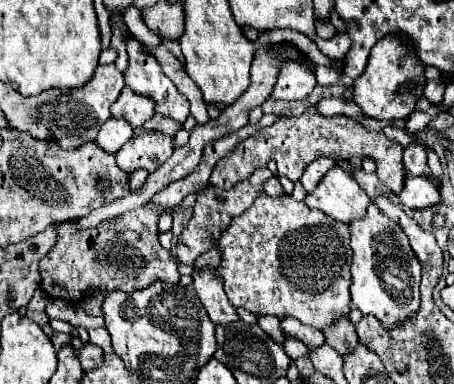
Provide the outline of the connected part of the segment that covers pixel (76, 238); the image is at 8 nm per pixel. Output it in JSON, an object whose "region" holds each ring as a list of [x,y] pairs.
{"region":[[[262,115],[262,119],[258,121],[258,123],[254,123],[254,125],[246,125],[246,127],[242,127],[242,129],[238,129],[238,131],[234,131],[234,133],[228,133],[228,135],[224,135],[224,137],[220,137],[218,141],[214,141],[214,143],[208,143],[206,147],[204,147],[204,153],[202,153],[202,161],[198,163],[198,167],[190,173],[190,175],[186,175],[186,177],[182,177],[182,179],[178,179],[178,181],[174,181],[174,183],[170,183],[166,189],[162,189],[160,193],[156,193],[152,199],[150,199],[150,203],[148,205],[144,205],[144,207],[140,207],[140,209],[134,209],[134,211],[128,211],[126,215],[122,215],[122,217],[116,217],[116,219],[108,219],[108,221],[102,221],[100,225],[96,225],[96,227],[92,227],[92,229],[86,229],[86,231],[78,231],[78,229],[74,229],[70,223],[60,223],[58,225],[58,243],[56,243],[56,247],[46,255],[46,257],[42,257],[40,259],[40,275],[42,275],[42,291],[48,295],[48,297],[52,297],[52,299],[64,299],[64,301],[74,301],[74,303],[78,303],[78,301],[82,301],[92,289],[100,289],[100,291],[104,291],[104,293],[110,293],[112,289],[122,289],[122,293],[132,293],[132,289],[146,289],[146,285],[150,285],[150,283],[154,283],[154,281],[166,281],[168,285],[178,285],[180,283],[180,273],[178,273],[178,265],[176,265],[176,261],[174,261],[174,257],[170,255],[170,251],[166,251],[160,243],[158,243],[158,215],[160,215],[160,209],[162,207],[176,207],[176,205],[180,205],[182,203],[182,199],[186,197],[186,195],[190,195],[190,193],[198,193],[198,191],[202,191],[206,185],[208,185],[208,179],[210,179],[210,173],[212,173],[212,169],[214,169],[214,165],[222,159],[222,157],[226,157],[226,153],[230,153],[240,141],[244,141],[246,137],[250,137],[250,135],[254,135],[254,133],[258,133],[258,129],[262,129],[264,125],[272,125],[274,121],[278,121],[278,117],[276,115]]]}

